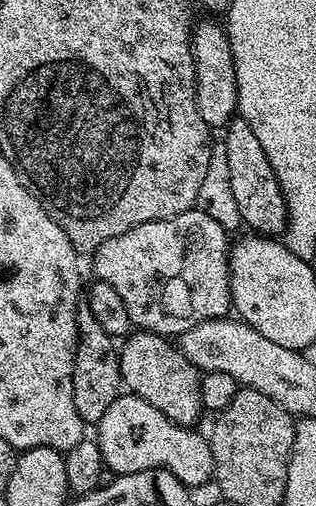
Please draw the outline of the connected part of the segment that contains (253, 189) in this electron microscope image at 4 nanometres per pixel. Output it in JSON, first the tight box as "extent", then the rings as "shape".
{"extent":[223,116,289,235],"shape":[[[241,116],[231,119],[229,125],[225,127],[224,134],[226,134],[223,141],[228,153],[230,187],[243,223],[247,227],[250,226],[254,229],[251,231],[259,235],[279,235],[286,227],[286,219],[289,214],[279,182],[264,154],[264,148],[260,147],[260,140],[256,139],[256,134],[251,126]]]}

